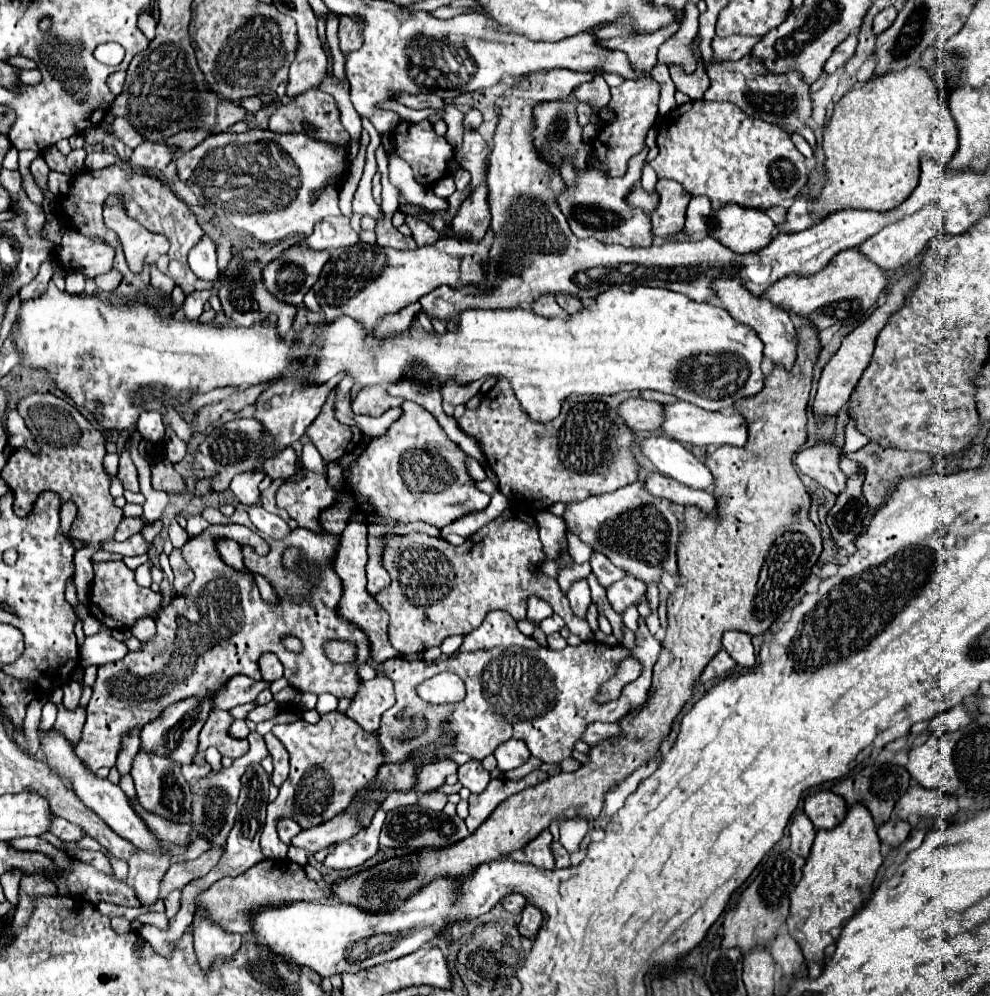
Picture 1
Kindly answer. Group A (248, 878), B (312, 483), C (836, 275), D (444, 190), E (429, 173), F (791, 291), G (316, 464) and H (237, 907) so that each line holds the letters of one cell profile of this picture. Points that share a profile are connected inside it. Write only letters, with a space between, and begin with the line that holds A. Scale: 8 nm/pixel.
A H
B
C F
D
E
G

